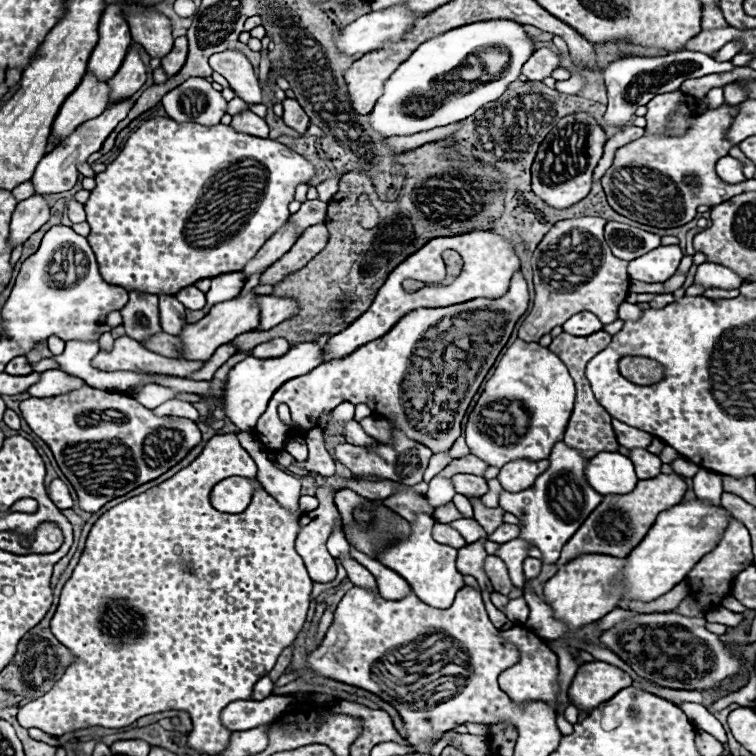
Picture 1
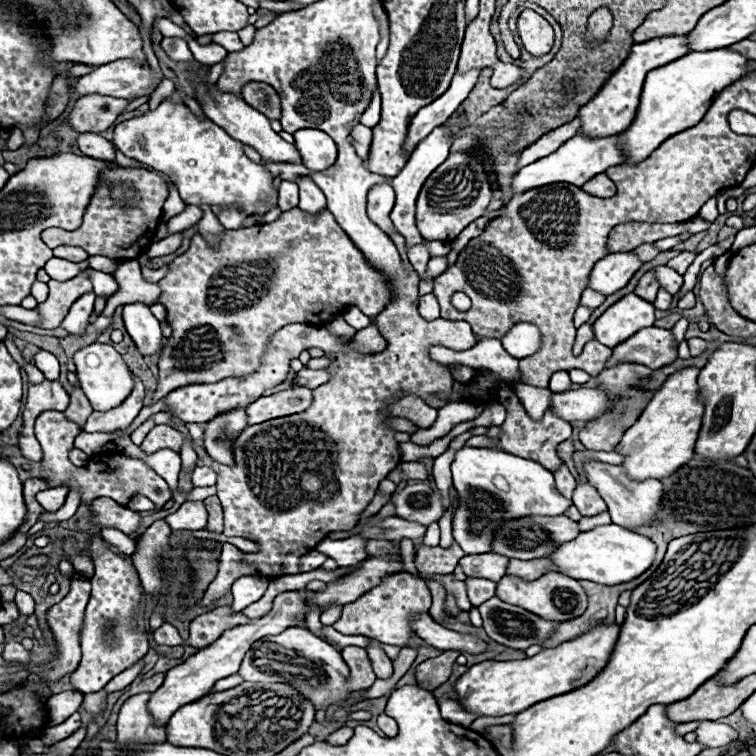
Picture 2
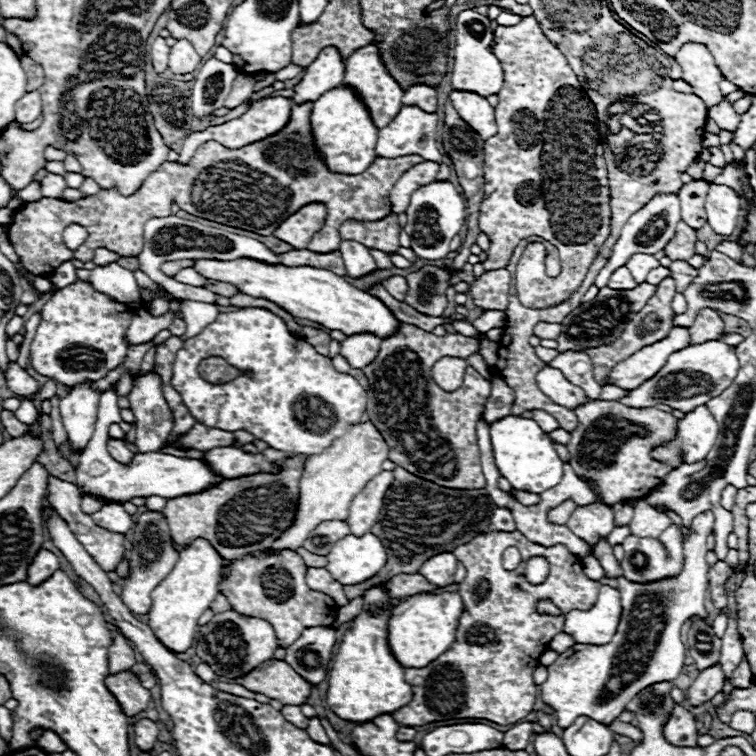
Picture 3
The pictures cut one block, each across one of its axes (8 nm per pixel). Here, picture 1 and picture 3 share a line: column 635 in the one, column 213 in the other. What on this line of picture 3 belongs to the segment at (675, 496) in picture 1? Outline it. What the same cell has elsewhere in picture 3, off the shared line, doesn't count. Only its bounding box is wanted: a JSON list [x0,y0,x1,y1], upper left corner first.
[162,456,302,560]

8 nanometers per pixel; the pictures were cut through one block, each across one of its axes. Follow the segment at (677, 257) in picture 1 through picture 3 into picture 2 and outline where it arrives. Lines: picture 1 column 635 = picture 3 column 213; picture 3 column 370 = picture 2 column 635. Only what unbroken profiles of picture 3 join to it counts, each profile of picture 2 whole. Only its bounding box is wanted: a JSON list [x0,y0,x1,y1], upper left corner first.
[594,293,654,348]

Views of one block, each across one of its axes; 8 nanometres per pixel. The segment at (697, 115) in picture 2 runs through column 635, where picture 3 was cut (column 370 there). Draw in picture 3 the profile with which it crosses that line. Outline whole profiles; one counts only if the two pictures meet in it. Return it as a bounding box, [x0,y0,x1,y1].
[310,86,378,174]

